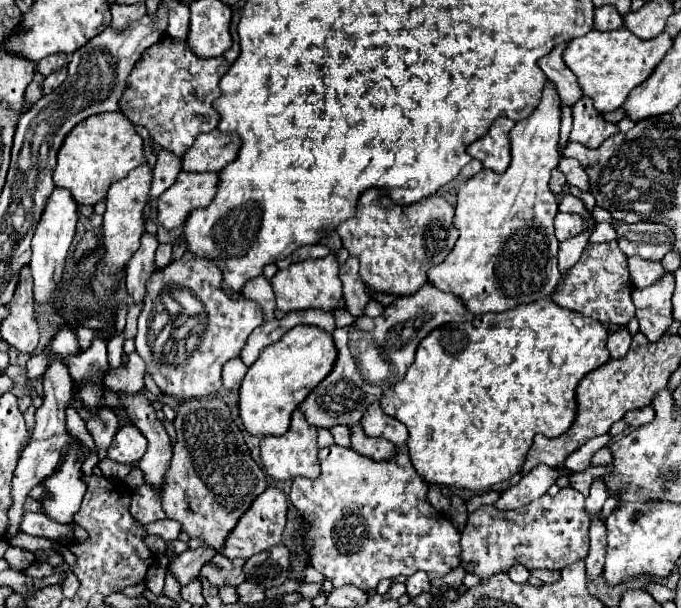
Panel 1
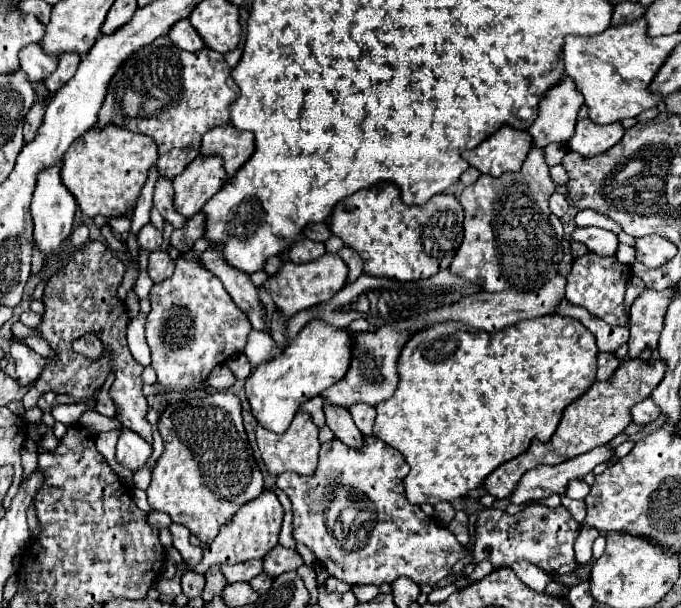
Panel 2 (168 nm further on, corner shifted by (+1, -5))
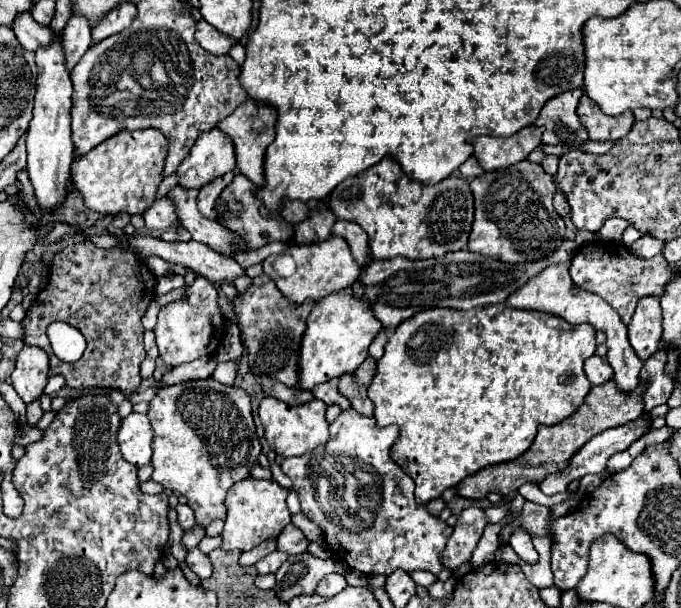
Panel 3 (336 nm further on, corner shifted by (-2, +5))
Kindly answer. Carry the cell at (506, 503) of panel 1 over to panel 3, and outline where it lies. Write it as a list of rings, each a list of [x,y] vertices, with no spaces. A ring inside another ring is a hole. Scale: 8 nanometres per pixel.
[[[646,413],[646,415],[642,415],[640,419],[636,419],[636,421],[632,421],[632,423],[626,423],[626,425],[614,427],[614,429],[606,429],[606,431],[602,431],[598,437],[592,437],[592,441],[588,441],[588,445],[584,445],[584,447],[572,457],[568,469],[564,469],[564,471],[562,471],[560,475],[556,475],[556,477],[550,475],[548,479],[544,479],[544,485],[540,485],[540,489],[542,489],[546,495],[554,495],[554,493],[558,493],[558,491],[560,491],[560,493],[566,493],[570,481],[582,479],[582,477],[588,475],[588,473],[602,473],[602,471],[606,469],[606,461],[608,461],[612,455],[628,449],[636,439],[640,439],[640,437],[650,429],[650,423],[652,423],[652,417]]]

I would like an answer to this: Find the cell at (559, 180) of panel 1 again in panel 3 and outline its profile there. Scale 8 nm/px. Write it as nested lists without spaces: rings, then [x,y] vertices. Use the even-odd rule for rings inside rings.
[[[560,191],[554,195],[554,209],[560,217],[568,217],[568,213],[570,213],[570,205],[568,205],[564,193],[560,193]]]

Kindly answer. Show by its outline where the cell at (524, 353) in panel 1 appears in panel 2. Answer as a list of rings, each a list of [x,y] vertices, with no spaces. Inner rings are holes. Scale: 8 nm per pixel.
[[[541,315],[541,317],[533,317],[533,319],[523,319],[517,321],[515,325],[505,327],[503,331],[495,331],[495,333],[485,333],[485,331],[473,331],[473,329],[465,329],[459,327],[455,323],[441,323],[441,325],[433,325],[423,329],[421,333],[417,333],[415,337],[411,337],[411,341],[405,345],[405,349],[401,351],[401,359],[399,359],[399,385],[397,391],[391,399],[381,401],[375,409],[377,409],[377,419],[373,425],[373,433],[375,437],[379,437],[381,441],[389,443],[391,447],[399,449],[407,463],[411,465],[409,475],[405,477],[405,495],[411,503],[421,505],[421,503],[431,503],[435,505],[437,501],[453,501],[457,497],[463,497],[467,491],[481,487],[485,477],[489,473],[493,473],[499,465],[503,465],[505,461],[511,461],[513,457],[521,455],[523,451],[527,451],[531,439],[539,439],[539,441],[549,441],[561,421],[561,413],[563,409],[575,401],[577,397],[581,397],[593,383],[595,383],[595,371],[597,371],[597,345],[593,341],[593,333],[583,327],[577,319],[573,317],[561,317],[561,315]]]

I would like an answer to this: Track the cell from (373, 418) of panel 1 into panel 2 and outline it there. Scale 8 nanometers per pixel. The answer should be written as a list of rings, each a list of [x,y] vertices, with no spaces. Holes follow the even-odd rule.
[[[355,403],[353,407],[349,407],[349,413],[353,415],[353,421],[355,421],[355,425],[359,427],[359,431],[363,435],[373,435],[371,425],[373,425],[373,419],[375,419],[375,407]]]

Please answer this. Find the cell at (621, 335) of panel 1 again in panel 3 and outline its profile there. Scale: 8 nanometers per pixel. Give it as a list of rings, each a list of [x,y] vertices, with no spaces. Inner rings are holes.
[[[598,355],[588,357],[588,361],[584,363],[584,373],[592,385],[602,385],[612,379],[612,367],[608,365],[606,357],[598,357]]]

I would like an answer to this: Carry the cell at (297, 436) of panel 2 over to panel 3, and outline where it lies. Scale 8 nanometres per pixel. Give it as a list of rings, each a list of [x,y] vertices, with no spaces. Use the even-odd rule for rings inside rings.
[[[264,397],[258,409],[258,417],[264,425],[270,447],[284,457],[294,457],[294,455],[312,451],[318,445],[324,445],[330,439],[328,421],[324,417],[326,407],[328,405],[324,405],[324,401],[318,401],[318,399],[312,399],[304,405],[288,405],[276,397]]]

